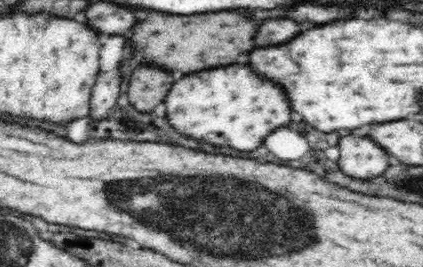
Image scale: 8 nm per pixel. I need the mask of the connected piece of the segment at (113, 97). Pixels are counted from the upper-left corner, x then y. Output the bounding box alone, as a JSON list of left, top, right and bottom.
[90,68,122,120]

